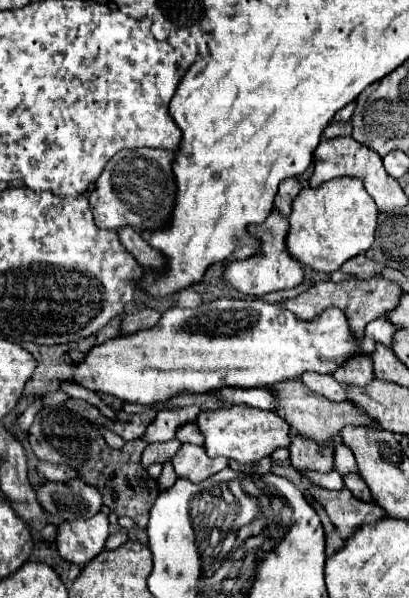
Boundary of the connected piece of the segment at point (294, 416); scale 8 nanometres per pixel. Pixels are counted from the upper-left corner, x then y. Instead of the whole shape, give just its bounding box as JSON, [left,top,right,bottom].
[275,380,377,446]

